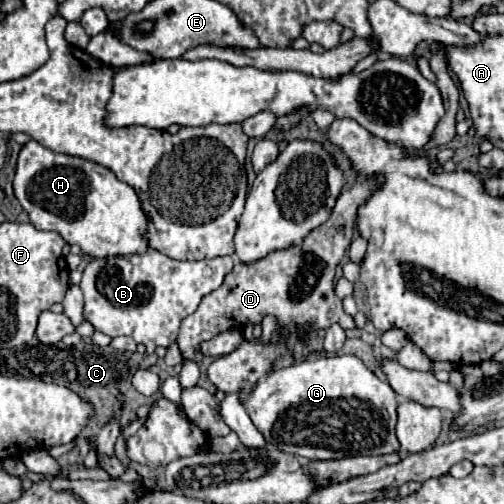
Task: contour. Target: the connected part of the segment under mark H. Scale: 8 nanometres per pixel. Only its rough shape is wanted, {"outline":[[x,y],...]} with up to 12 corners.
{"outline":[[39,142],[13,190],[37,230],[91,258],[143,254],[137,192]]}

